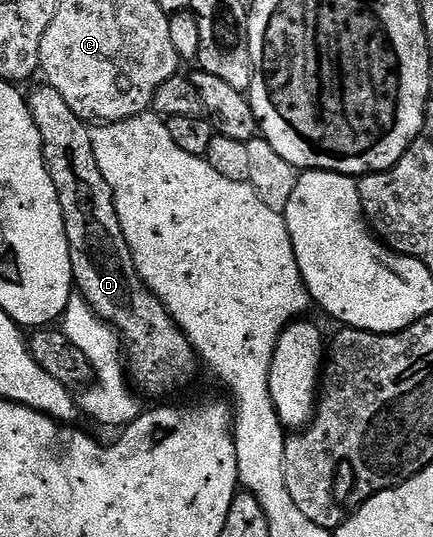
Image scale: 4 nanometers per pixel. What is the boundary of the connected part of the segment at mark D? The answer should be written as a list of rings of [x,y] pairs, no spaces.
[[[41,83],[38,89],[28,90],[27,100],[31,119],[35,119],[35,127],[39,127],[39,135],[43,139],[45,166],[59,195],[76,292],[91,306],[100,321],[108,323],[120,337],[123,353],[127,358],[128,380],[146,398],[165,397],[168,393],[175,392],[180,385],[187,384],[196,375],[199,358],[185,338],[185,332],[173,322],[173,316],[165,310],[160,299],[142,283],[140,275],[133,267],[133,256],[127,247],[115,211],[113,192],[111,187],[107,187],[107,179],[103,179],[103,171],[99,171],[99,163],[95,163],[95,147],[91,143],[90,126],[79,115],[75,115],[75,111],[67,107],[63,95],[59,95],[59,91],[55,91],[55,87],[47,83]]]

